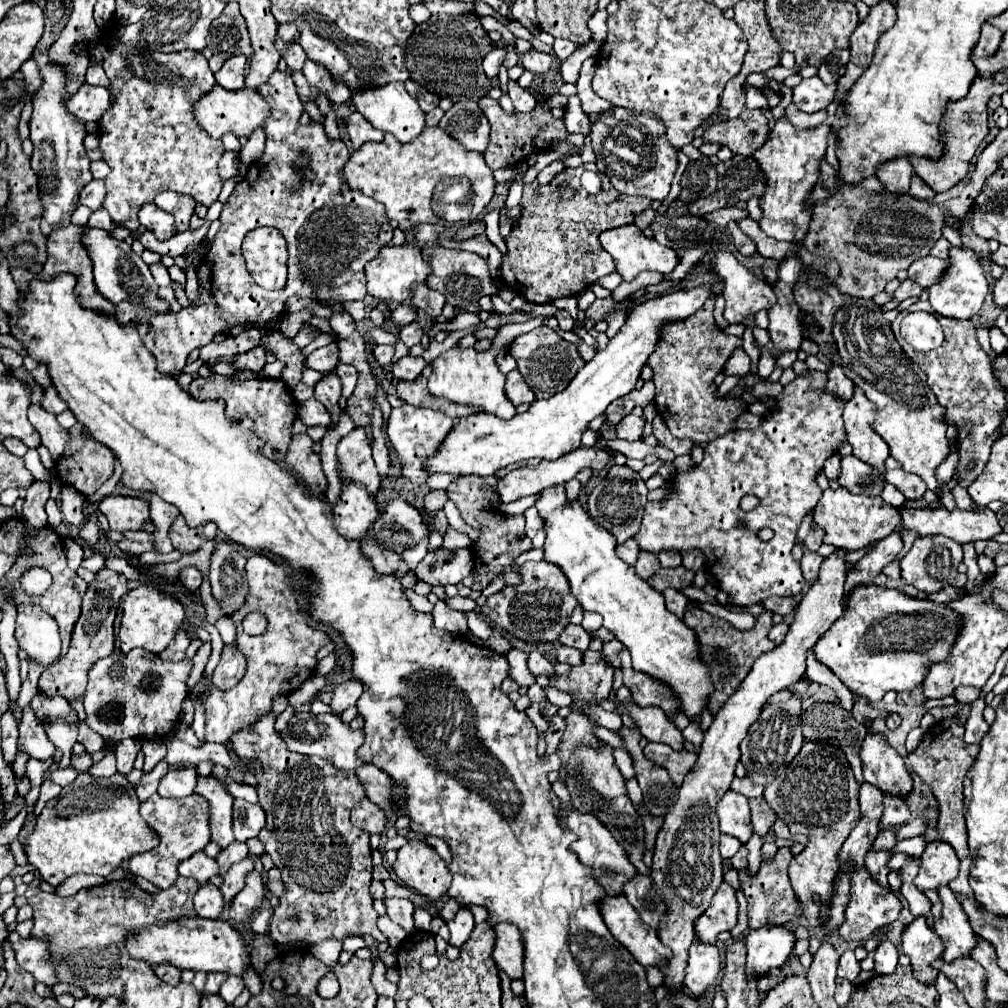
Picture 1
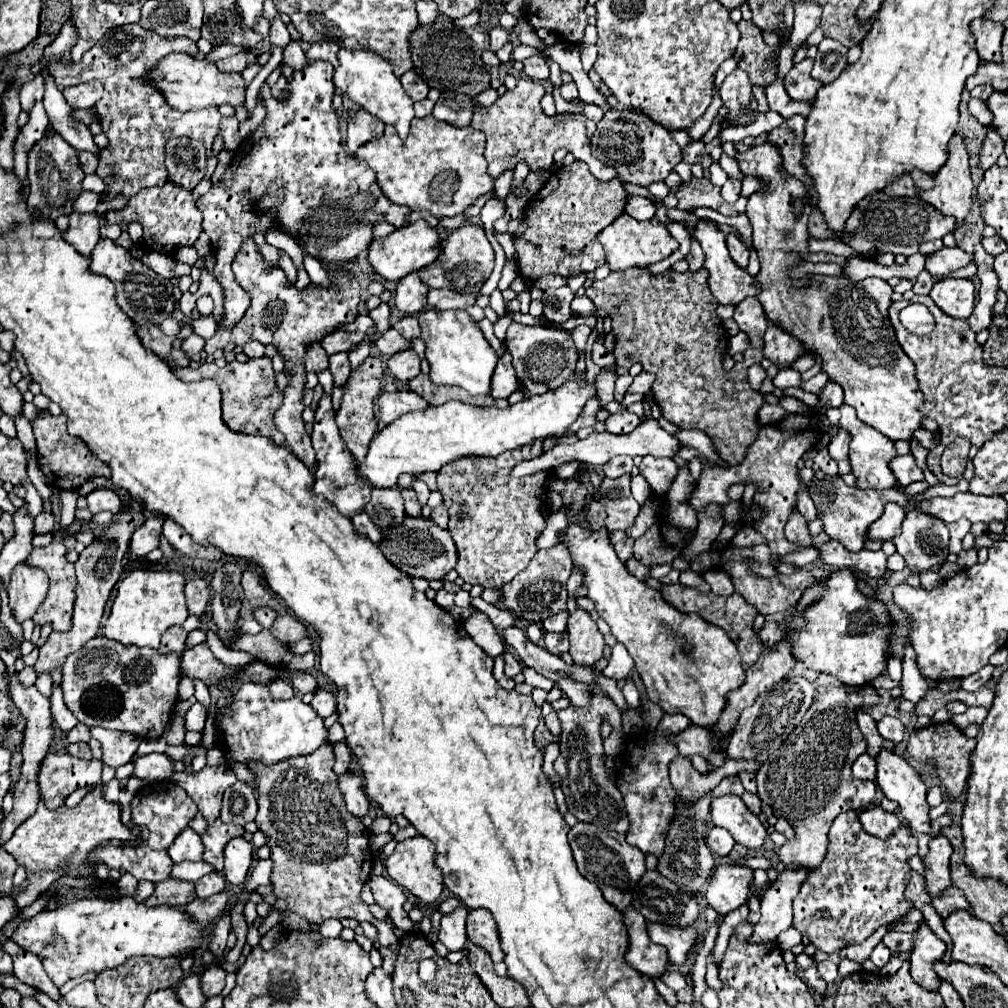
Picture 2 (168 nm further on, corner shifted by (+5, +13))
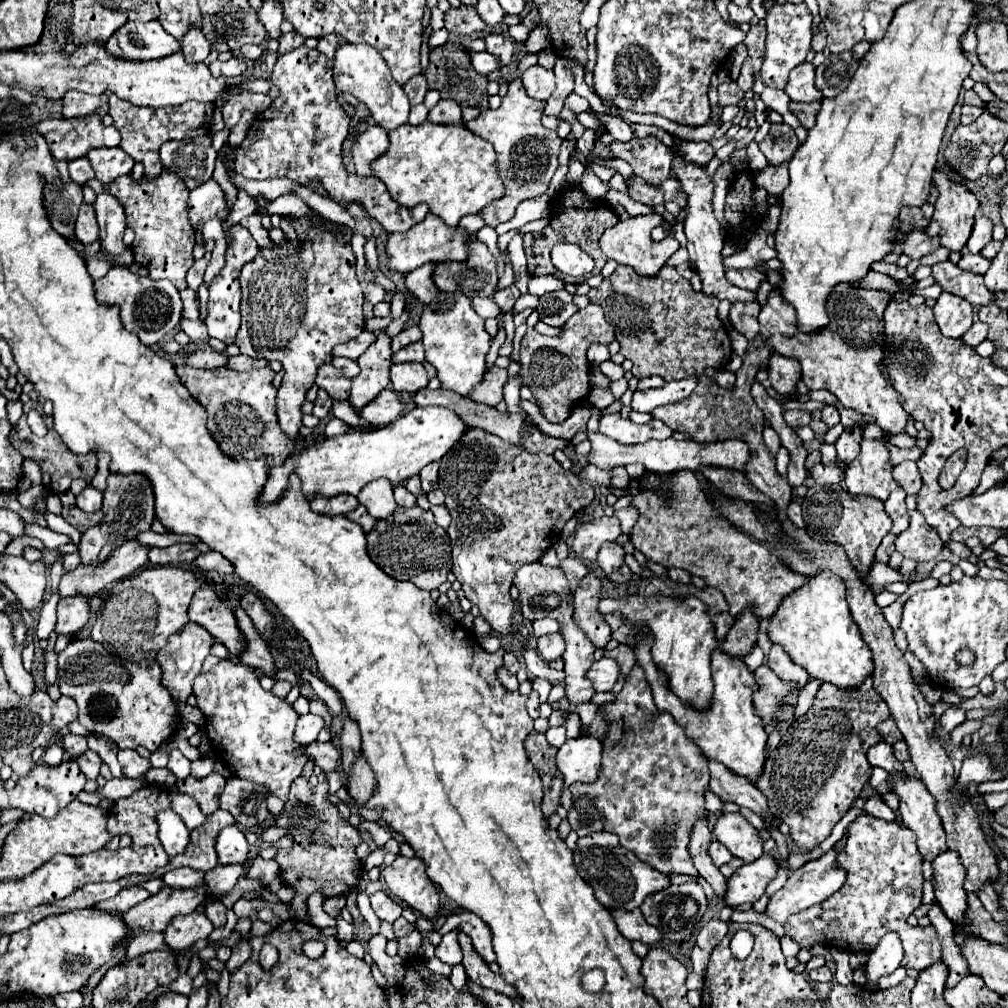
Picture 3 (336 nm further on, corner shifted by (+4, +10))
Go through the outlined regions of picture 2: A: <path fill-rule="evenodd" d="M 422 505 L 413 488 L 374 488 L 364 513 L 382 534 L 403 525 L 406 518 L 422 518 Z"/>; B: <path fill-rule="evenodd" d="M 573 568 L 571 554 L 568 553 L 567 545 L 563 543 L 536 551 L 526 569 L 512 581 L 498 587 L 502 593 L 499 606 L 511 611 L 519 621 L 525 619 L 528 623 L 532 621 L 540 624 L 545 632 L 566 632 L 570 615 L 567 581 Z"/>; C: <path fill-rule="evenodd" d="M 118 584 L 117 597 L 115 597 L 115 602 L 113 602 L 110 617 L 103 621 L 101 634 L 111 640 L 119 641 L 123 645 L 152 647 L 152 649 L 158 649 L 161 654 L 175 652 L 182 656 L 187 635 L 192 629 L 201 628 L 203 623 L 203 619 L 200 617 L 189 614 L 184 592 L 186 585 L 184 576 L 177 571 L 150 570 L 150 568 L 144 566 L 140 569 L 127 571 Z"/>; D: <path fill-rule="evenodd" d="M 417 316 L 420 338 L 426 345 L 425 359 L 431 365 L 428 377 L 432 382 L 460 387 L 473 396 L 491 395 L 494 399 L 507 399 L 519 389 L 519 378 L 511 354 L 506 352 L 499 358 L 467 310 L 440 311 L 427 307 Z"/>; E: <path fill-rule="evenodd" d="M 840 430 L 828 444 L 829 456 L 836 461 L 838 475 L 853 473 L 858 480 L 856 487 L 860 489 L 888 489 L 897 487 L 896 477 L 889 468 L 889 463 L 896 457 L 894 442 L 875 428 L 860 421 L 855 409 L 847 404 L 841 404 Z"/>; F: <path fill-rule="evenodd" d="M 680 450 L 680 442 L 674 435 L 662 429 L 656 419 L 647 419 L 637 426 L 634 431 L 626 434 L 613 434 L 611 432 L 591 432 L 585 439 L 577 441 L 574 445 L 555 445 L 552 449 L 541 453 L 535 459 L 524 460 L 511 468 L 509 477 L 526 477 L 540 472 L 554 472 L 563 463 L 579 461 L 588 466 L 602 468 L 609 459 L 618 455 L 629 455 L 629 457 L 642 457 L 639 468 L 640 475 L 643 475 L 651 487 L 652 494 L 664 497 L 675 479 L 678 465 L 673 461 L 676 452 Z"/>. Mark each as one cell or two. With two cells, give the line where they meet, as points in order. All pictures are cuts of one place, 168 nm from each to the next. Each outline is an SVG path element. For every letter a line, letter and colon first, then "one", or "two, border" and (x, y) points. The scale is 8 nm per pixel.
A: two, border (400, 489), (403, 503), (407, 516)
B: two, border (567, 611), (556, 612), (540, 624)
C: two, border (190, 614), (180, 623), (170, 625), (162, 633), (158, 648)
D: two, border (500, 358), (492, 372), (490, 394)
E: two, border (840, 430), (844, 429), (847, 432), (849, 464), (852, 472)
F: two, border (642, 458), (646, 454), (670, 456), (672, 458)

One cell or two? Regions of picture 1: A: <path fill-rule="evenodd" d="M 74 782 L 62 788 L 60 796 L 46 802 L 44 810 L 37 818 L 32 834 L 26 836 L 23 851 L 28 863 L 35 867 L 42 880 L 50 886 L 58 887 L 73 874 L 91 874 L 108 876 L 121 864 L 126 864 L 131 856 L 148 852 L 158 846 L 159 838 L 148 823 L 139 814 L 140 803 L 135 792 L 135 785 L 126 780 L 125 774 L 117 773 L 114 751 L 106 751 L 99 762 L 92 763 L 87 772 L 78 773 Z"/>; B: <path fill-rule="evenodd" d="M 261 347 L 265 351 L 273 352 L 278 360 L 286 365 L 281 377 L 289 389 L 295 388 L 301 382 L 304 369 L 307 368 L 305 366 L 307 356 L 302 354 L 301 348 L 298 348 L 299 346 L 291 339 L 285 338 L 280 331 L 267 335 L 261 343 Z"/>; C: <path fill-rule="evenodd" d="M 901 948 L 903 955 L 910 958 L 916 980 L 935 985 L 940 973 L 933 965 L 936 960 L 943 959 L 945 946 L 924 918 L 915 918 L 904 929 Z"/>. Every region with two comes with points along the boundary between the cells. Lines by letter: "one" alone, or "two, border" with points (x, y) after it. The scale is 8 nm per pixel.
A: two, border (86, 772), (93, 777), (107, 777), (117, 773)
B: one
C: one

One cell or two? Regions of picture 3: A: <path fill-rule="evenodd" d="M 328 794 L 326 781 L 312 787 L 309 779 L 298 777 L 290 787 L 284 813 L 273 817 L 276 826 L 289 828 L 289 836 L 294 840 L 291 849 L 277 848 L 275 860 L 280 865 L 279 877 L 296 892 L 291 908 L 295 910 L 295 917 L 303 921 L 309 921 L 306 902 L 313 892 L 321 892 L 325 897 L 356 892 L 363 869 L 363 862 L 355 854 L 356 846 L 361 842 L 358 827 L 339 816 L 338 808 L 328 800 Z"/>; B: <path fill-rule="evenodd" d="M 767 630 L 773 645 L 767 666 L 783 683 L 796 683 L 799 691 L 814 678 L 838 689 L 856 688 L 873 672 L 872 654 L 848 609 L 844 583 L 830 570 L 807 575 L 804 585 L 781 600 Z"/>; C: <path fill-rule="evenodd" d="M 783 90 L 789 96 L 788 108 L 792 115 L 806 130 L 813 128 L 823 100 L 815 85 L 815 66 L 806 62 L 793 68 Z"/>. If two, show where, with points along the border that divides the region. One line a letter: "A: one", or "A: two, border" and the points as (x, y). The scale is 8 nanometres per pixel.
A: one
B: two, border (773, 645), (777, 643), (807, 673), (810, 679)
C: two, border (790, 101), (805, 102), (820, 101)

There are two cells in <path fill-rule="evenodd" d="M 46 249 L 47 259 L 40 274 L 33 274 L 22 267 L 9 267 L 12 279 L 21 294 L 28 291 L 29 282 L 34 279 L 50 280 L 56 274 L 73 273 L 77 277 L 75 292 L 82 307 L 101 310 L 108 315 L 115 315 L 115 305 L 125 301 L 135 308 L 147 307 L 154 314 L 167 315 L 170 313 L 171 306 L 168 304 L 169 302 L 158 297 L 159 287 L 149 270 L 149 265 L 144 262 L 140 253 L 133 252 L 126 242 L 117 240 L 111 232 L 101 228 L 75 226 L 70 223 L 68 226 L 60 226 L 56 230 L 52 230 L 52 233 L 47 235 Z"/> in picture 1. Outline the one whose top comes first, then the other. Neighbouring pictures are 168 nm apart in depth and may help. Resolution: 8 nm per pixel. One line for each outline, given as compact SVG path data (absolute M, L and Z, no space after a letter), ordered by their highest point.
M70 223L68 226L60 226L56 230L52 230L52 233L47 235L46 249L47 259L43 265L43 270L40 274L33 274L28 269L22 267L9 267L10 274L14 280L18 291L21 294L25 293L29 289L29 282L34 279L50 280L56 274L60 273L73 273L77 277L77 283L75 292L82 307L90 308L93 310L101 310L108 315L115 315L115 305L111 304L106 298L100 296L96 291L93 278L93 262L89 257L89 252L85 250L82 237L84 235L85 227L75 226Z
M86 226L81 240L93 262L94 285L100 296L113 305L125 301L135 308L147 307L154 314L167 315L170 313L171 306L169 302L158 297L158 284L140 253L133 252L126 242L117 240L111 232L101 228Z

